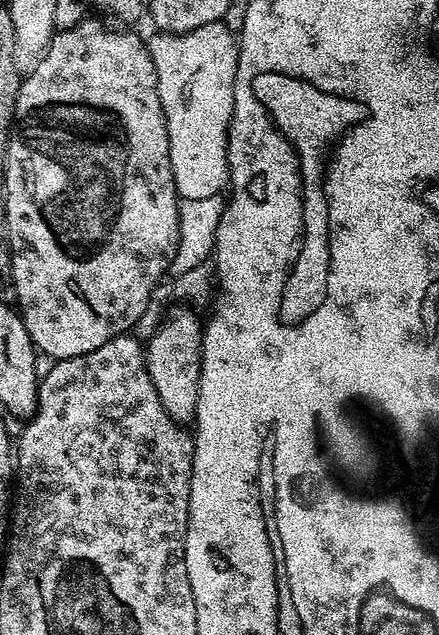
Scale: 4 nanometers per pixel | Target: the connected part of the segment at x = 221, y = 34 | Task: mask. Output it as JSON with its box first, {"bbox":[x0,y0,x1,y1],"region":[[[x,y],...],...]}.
{"bbox":[147,22,240,199],"region":[[[217,22],[189,32],[160,32],[147,45],[158,74],[176,195],[180,199],[221,195],[229,187],[228,128],[232,125],[234,78],[240,53],[237,37],[225,24]]]}

